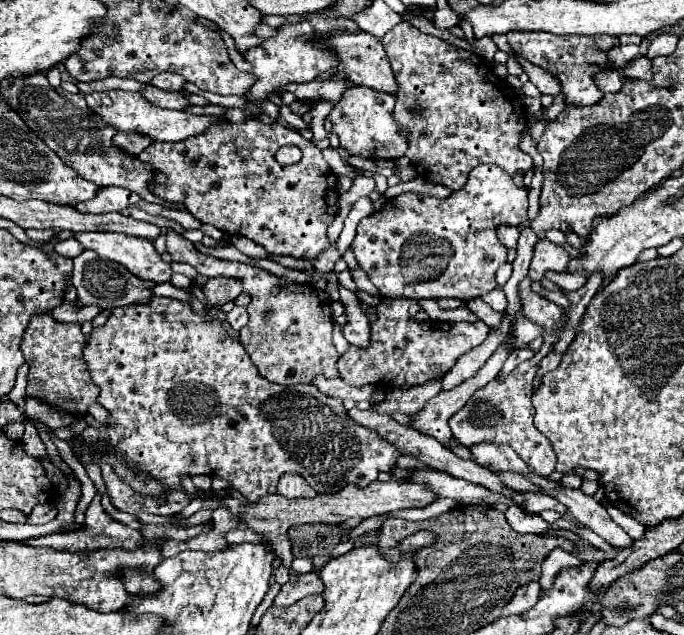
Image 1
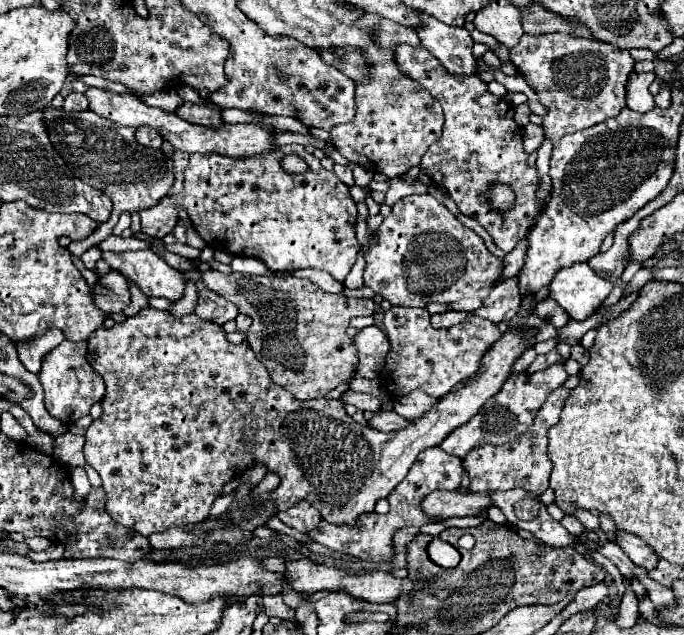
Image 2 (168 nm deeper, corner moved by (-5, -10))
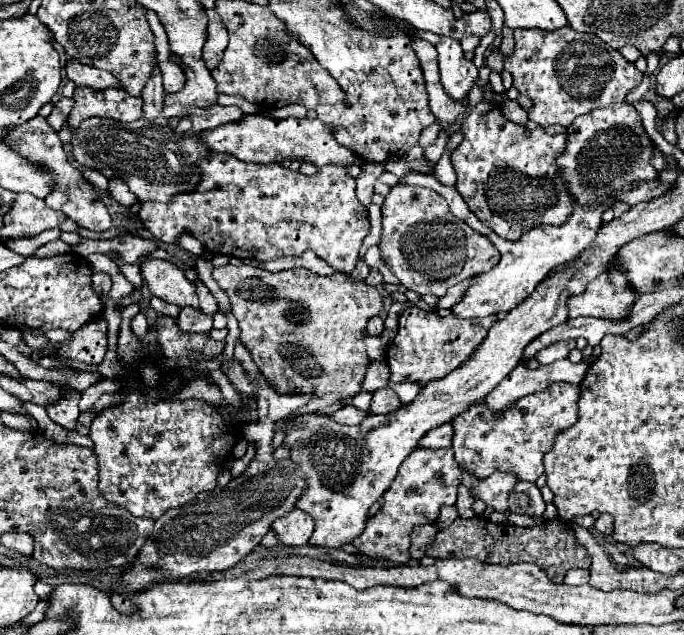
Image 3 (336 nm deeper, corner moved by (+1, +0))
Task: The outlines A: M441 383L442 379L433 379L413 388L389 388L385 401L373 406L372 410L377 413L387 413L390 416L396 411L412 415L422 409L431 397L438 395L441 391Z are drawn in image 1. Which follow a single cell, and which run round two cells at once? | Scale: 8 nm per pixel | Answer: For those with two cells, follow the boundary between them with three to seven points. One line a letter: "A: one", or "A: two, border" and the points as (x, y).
A: one

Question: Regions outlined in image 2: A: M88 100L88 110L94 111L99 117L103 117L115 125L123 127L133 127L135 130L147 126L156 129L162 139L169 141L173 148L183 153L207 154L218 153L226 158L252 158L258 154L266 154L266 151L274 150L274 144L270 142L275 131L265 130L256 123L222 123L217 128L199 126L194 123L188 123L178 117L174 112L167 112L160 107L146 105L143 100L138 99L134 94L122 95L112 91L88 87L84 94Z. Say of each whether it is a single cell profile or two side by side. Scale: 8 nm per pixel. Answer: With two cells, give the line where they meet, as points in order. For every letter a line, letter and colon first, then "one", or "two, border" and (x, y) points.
A: one

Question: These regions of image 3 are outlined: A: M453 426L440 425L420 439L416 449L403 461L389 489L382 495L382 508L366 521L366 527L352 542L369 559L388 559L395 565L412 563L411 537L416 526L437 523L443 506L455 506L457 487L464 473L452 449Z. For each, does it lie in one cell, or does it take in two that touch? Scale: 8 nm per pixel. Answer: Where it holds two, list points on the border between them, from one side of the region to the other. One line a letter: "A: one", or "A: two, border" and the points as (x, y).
A: two, border (416, 448), (434, 448), (451, 448)

